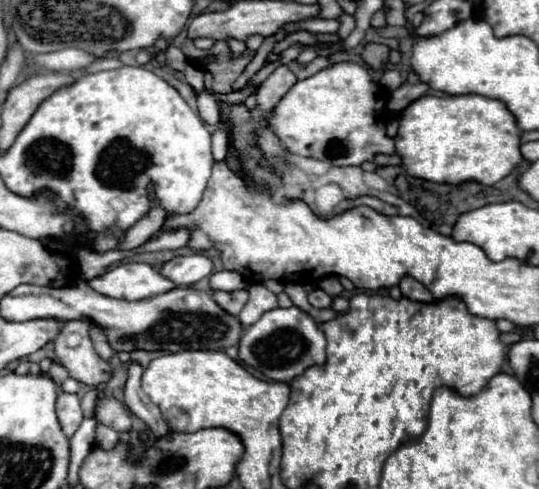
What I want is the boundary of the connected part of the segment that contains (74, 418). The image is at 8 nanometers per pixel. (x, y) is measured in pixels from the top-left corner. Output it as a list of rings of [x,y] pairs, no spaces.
[[[62,391],[56,399],[56,413],[58,413],[58,421],[60,421],[64,435],[72,437],[84,419],[78,397]]]

